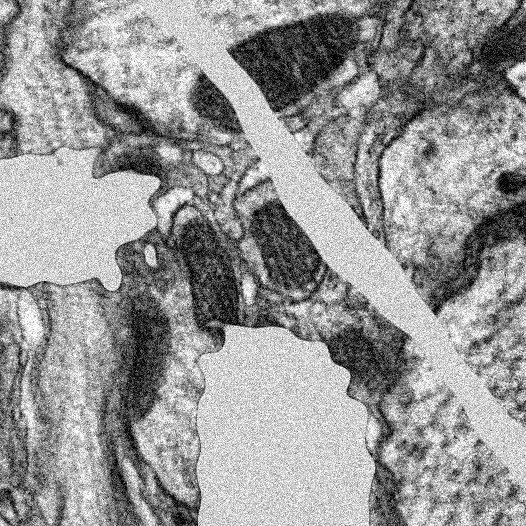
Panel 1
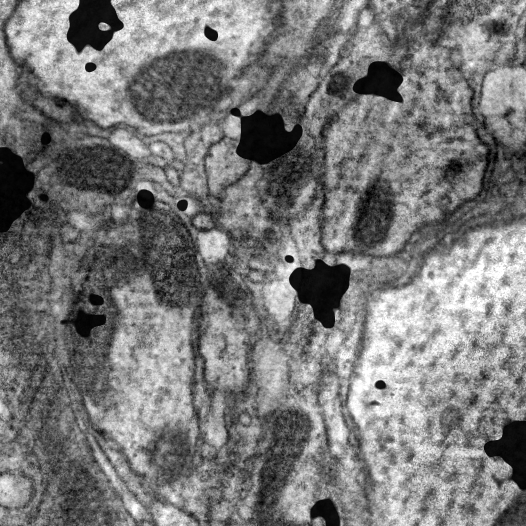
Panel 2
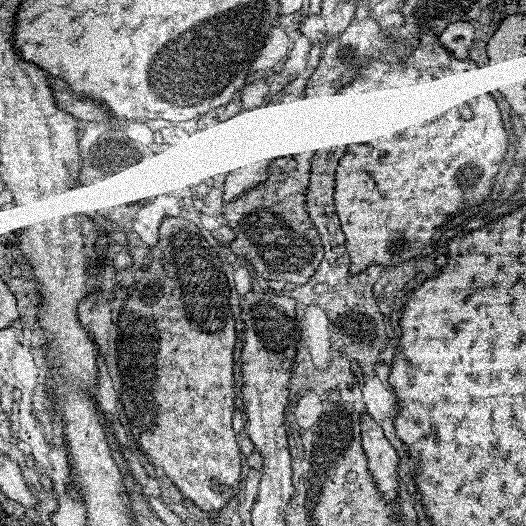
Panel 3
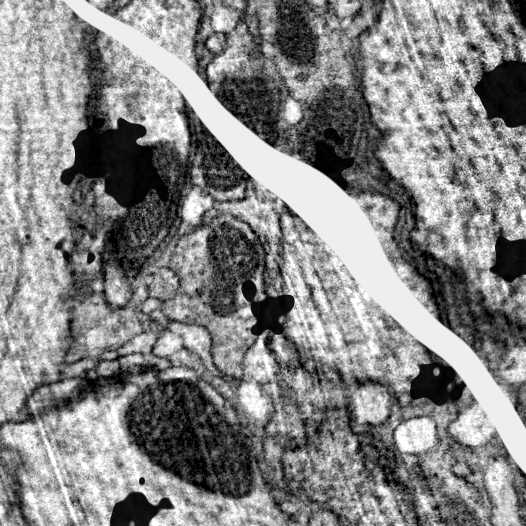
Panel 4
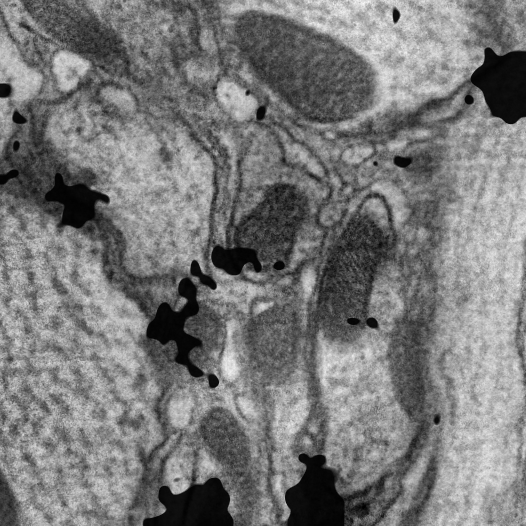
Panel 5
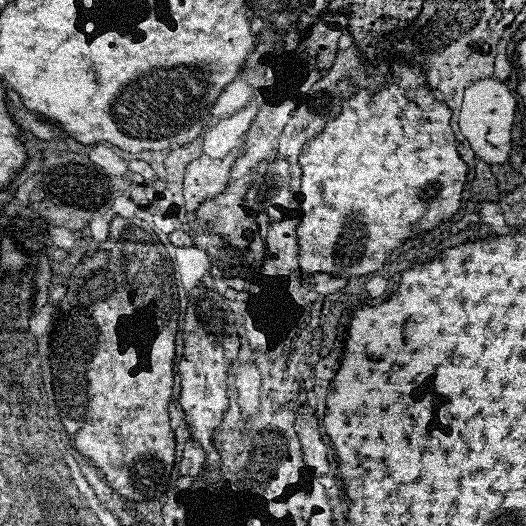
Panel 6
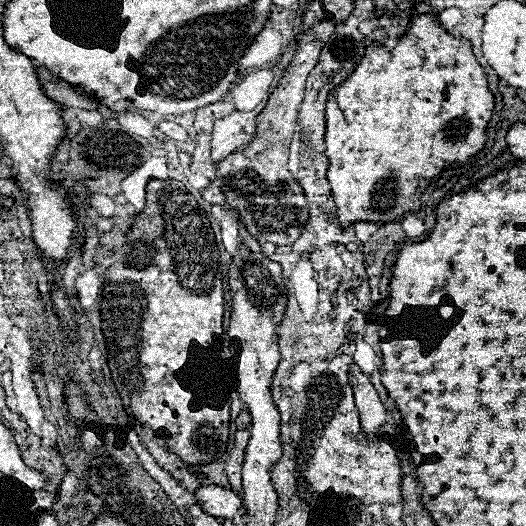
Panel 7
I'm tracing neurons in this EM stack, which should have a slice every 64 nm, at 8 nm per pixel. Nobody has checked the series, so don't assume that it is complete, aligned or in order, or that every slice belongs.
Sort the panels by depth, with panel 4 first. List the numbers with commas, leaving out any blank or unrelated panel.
4, 5, 1, 3, 7, 6, 2

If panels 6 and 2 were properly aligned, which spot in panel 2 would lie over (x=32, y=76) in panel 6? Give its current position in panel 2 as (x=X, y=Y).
(x=53, y=59)

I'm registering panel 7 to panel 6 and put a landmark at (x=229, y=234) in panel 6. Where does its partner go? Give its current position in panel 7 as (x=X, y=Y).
(x=263, y=186)

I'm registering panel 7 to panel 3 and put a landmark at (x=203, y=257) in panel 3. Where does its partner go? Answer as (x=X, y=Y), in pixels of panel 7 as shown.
(x=193, y=220)

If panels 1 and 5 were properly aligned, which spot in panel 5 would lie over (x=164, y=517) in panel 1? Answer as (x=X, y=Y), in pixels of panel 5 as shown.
(x=376, y=509)

